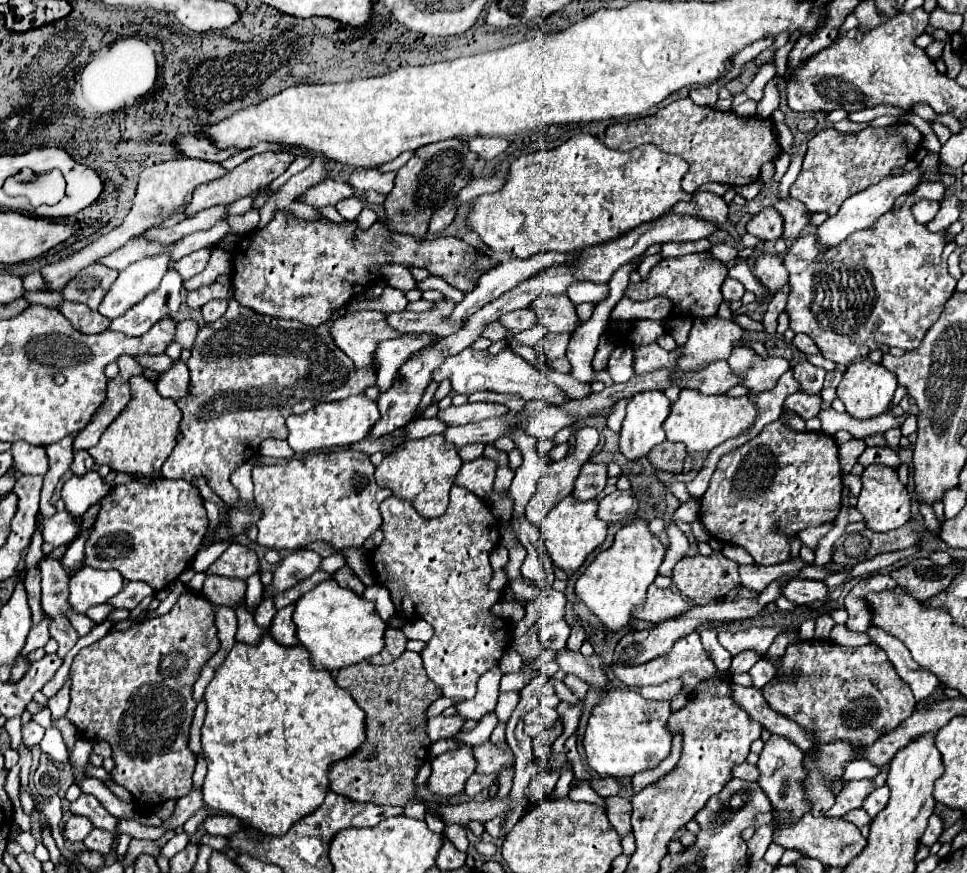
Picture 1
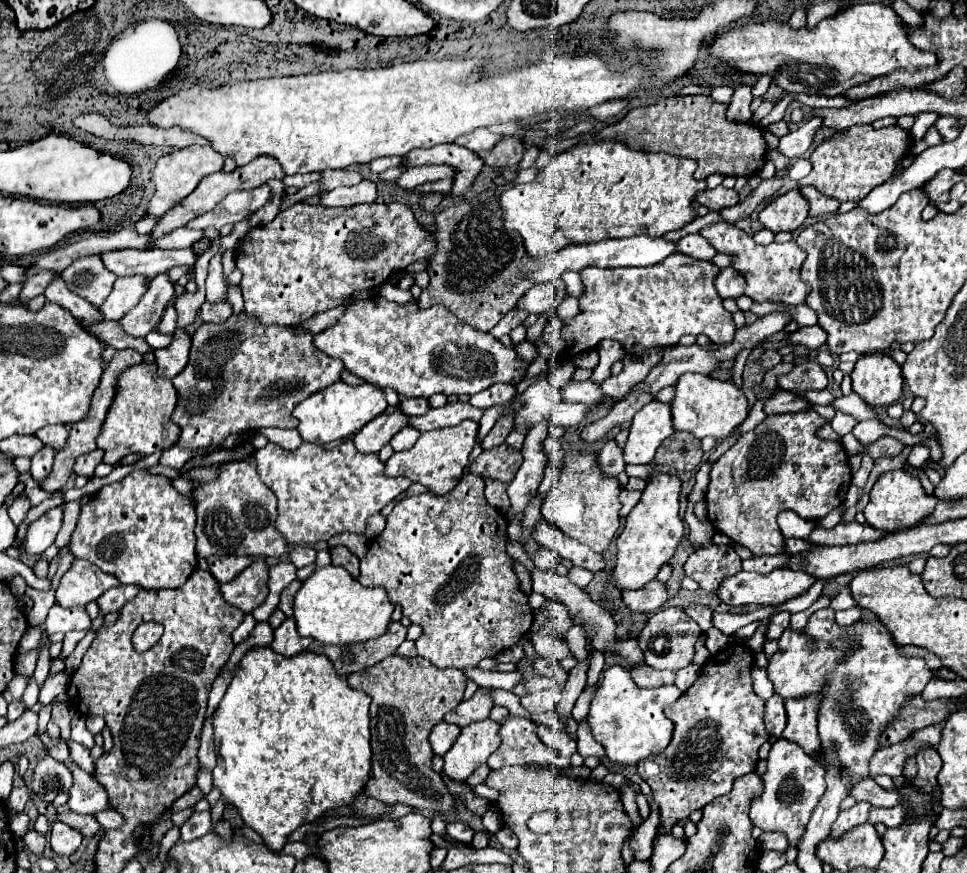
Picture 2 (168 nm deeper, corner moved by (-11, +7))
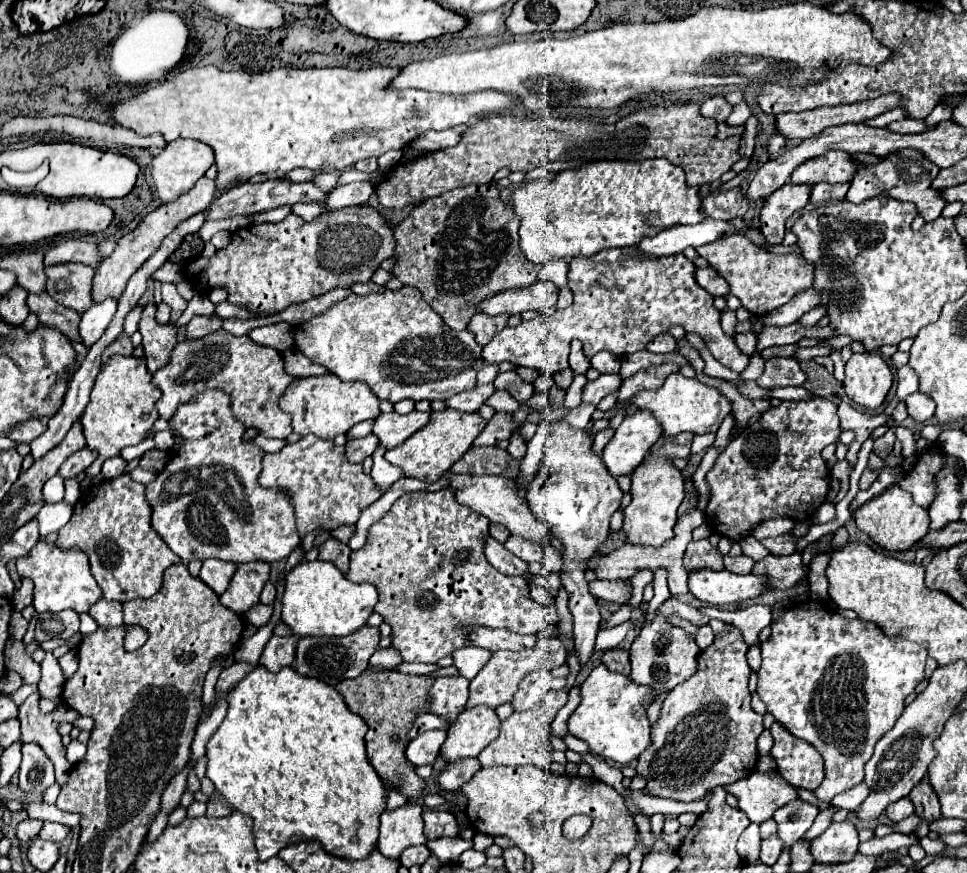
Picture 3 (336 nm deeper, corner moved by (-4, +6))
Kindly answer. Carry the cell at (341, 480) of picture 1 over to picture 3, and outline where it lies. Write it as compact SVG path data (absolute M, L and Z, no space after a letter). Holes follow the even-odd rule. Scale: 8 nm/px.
M304 435L294 445L284 445L278 453L266 453L262 457L258 483L266 489L280 489L288 495L290 505L296 511L300 537L314 531L334 531L342 525L354 525L362 509L382 497L372 475L366 475L360 463L350 463L344 457L344 447L312 435Z

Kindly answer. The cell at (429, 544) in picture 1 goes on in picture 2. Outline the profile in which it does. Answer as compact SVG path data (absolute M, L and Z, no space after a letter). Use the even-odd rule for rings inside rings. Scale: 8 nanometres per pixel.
M467 472L445 496L425 492L401 500L387 516L385 530L371 540L367 554L361 558L357 580L363 586L383 586L391 602L401 606L403 616L423 628L415 640L419 656L437 668L473 668L479 660L515 646L519 638L529 632L533 622L529 596L521 590L513 562L505 552L507 518L487 504L483 488L483 478Z

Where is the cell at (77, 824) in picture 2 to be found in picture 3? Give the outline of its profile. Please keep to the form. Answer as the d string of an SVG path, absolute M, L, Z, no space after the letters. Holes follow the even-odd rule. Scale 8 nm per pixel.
M44 821L44 827L40 831L40 839L50 839L50 841L64 841L70 833L70 827L66 825L60 825L60 823L50 823L50 821Z

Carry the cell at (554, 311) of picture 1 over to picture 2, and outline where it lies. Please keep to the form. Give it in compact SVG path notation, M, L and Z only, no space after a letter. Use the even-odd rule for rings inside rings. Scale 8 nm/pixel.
M559 278L553 282L545 282L545 284L535 284L517 302L517 308L531 312L531 314L541 314L541 312L547 312L549 308L557 308L565 298L567 298L565 284Z

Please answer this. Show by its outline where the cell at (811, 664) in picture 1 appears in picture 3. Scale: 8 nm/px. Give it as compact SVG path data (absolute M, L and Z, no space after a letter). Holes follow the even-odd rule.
M924 777L908 795L908 799L914 803L914 811L924 819L924 823L914 831L918 837L925 837L929 832L929 824L932 819L940 817L940 803L938 797L932 789L932 785L928 783L928 777Z

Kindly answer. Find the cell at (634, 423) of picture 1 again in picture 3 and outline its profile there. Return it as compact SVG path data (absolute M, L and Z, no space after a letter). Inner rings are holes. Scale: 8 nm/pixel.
M648 409L628 413L604 447L602 461L614 477L630 475L646 459L660 435L662 427Z

